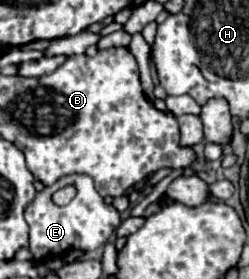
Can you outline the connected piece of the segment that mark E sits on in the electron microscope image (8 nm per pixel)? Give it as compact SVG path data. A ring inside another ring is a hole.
M67 175L59 179L59 183L45 187L37 193L35 201L25 209L25 221L29 223L29 249L35 255L35 259L45 259L51 255L65 255L73 249L81 251L93 251L101 245L105 245L113 231L119 227L121 217L119 211L113 205L107 205L103 197L95 191L95 185L91 183L91 177L87 175ZM67 185L73 185L77 189L73 201L65 207L59 207L51 201L51 195Z

